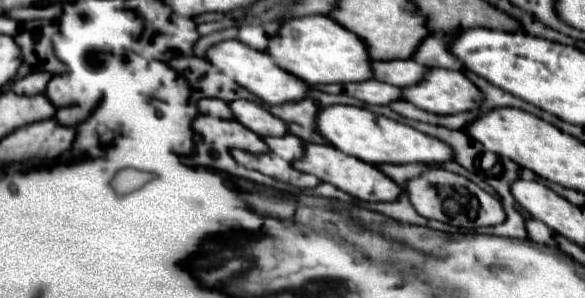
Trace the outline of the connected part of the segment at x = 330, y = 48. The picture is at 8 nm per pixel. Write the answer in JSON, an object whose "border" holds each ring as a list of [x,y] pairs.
{"border":[[[304,16],[284,22],[266,52],[284,70],[308,82],[312,89],[316,85],[364,82],[374,78],[374,74],[368,74],[372,72],[372,58],[364,40],[328,16]]]}

